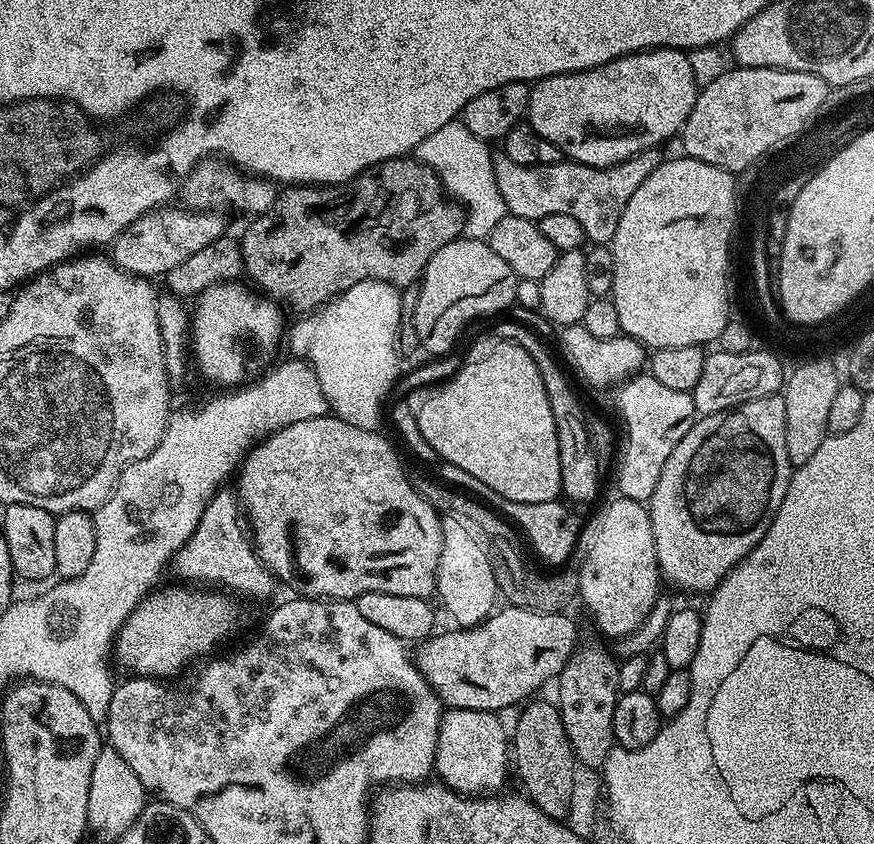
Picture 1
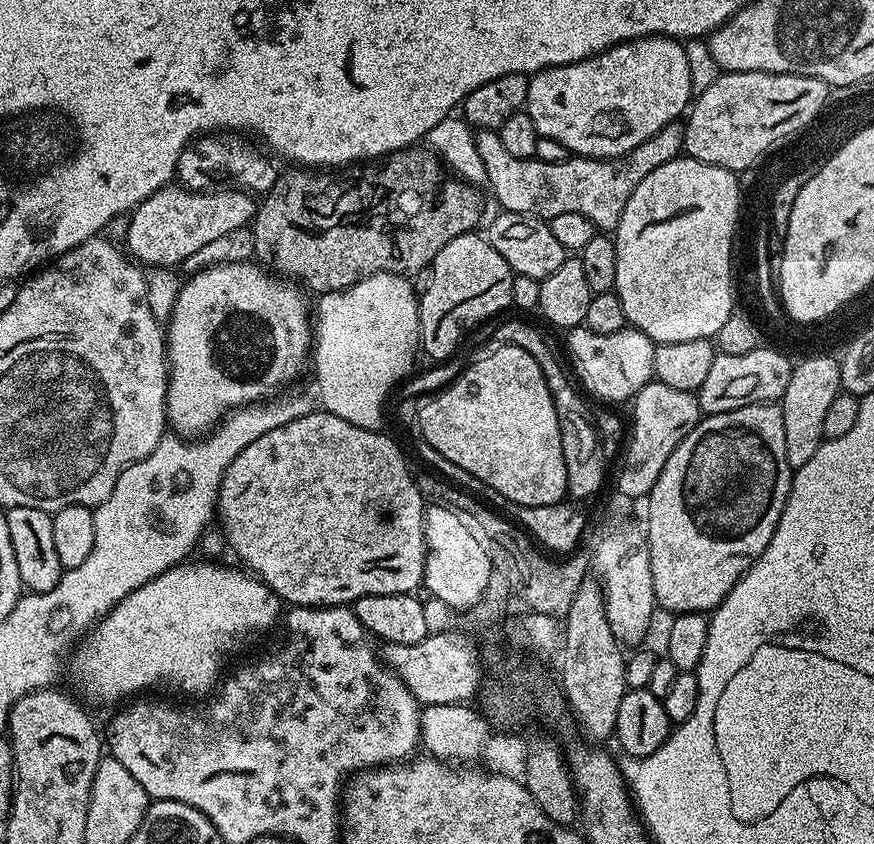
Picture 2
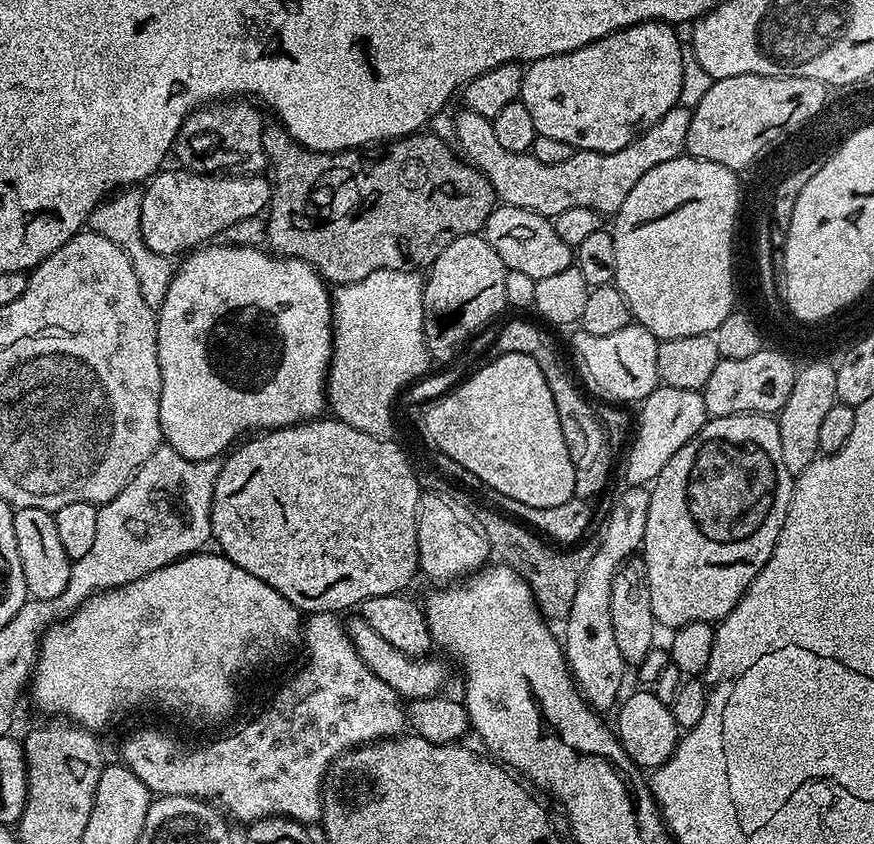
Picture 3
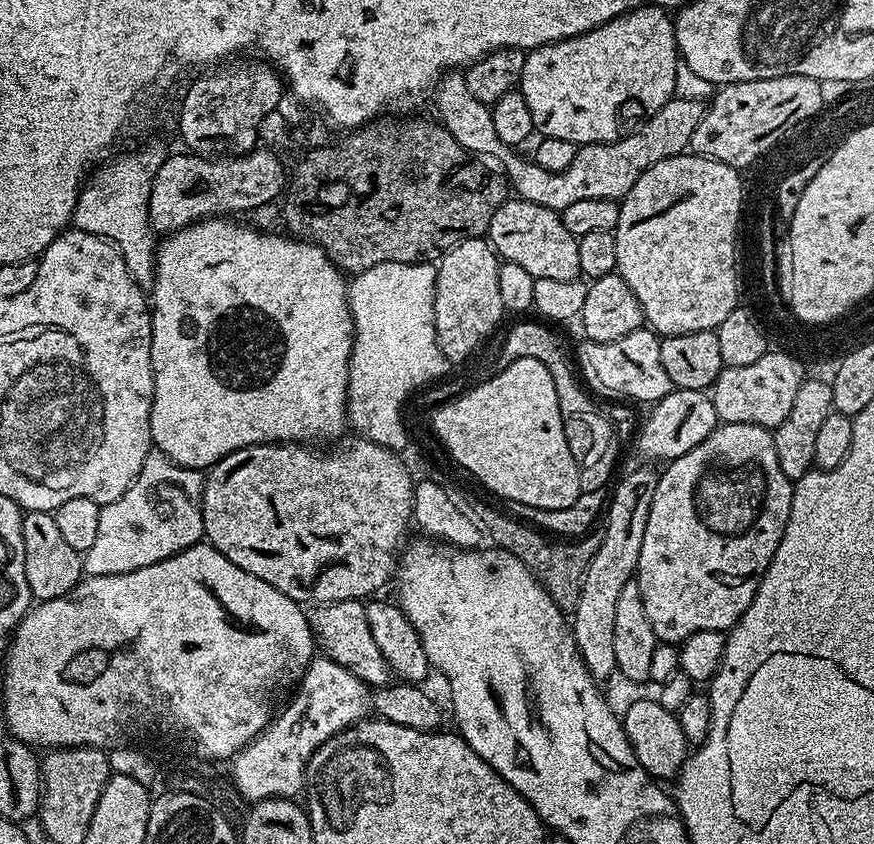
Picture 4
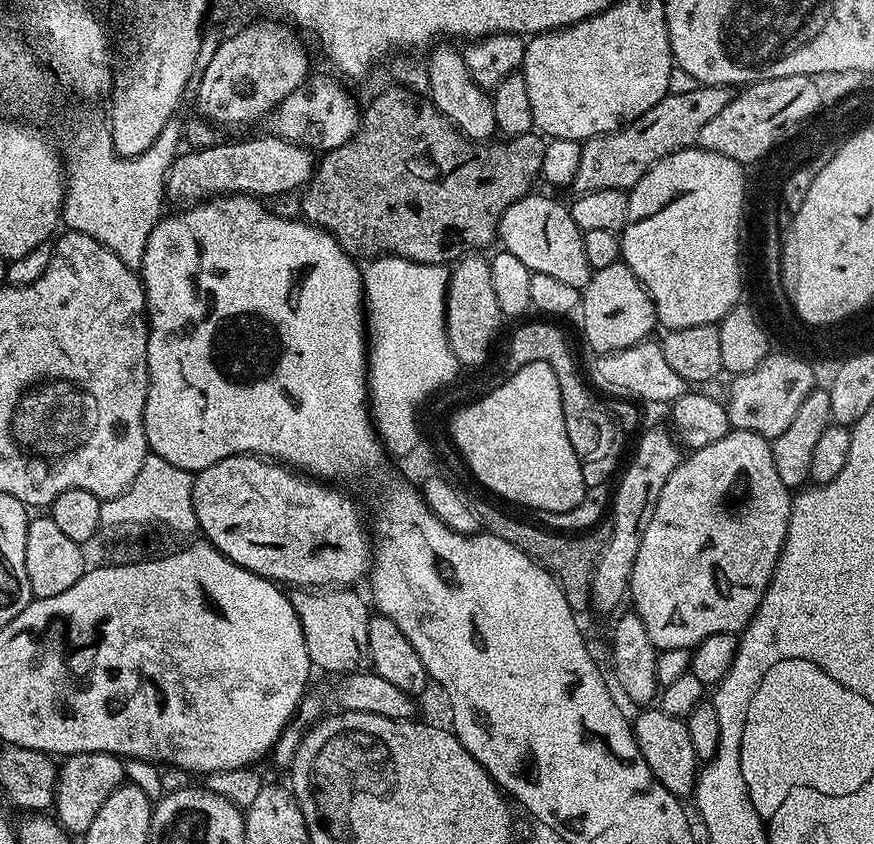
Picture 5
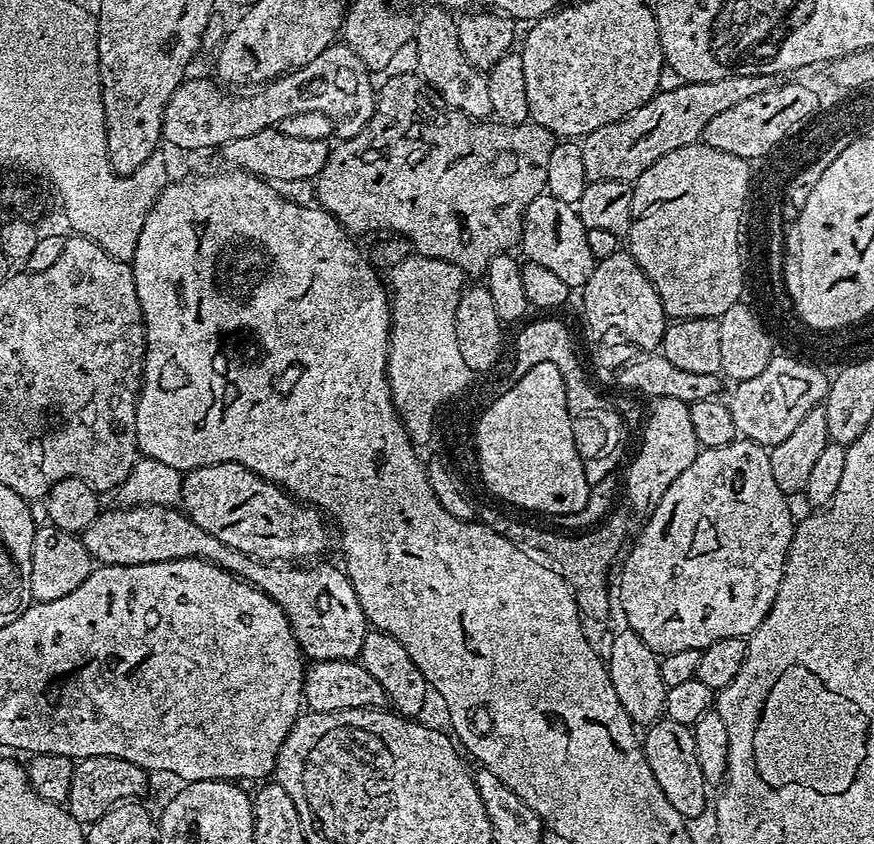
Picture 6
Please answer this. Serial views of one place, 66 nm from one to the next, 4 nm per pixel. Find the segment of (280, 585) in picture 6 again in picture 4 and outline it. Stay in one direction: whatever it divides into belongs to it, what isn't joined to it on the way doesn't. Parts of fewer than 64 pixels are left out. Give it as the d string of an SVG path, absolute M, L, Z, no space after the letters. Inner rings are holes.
M361 601L321 604L311 609L310 619L319 647L329 660L338 662L373 689L383 688L393 679L392 668L378 648L378 642L374 642L374 634L370 634L370 622L366 622L366 610Z

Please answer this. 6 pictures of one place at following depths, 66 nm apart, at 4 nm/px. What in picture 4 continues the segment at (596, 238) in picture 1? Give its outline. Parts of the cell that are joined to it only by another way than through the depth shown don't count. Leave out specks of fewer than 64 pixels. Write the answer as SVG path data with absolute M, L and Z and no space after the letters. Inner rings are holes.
M453 70L441 79L435 89L436 108L440 111L439 123L443 124L450 134L454 134L454 142L462 146L476 158L489 156L504 167L503 175L517 197L526 202L534 202L538 206L546 206L550 210L563 213L566 206L574 202L583 202L590 198L606 198L617 202L632 189L634 182L654 166L654 162L665 160L671 156L679 156L691 145L692 135L702 122L705 101L691 100L683 94L677 95L662 110L648 117L635 130L612 144L581 144L576 149L574 160L561 172L551 172L536 164L535 159L523 160L515 156L513 149L504 144L494 134L492 110L489 105L478 102L474 94L470 94L470 86L466 86L464 72Z

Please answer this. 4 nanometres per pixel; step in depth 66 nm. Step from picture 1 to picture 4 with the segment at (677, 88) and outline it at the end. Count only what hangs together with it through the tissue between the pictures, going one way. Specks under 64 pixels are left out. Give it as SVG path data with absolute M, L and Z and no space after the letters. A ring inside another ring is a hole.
M649 3L581 36L531 49L524 57L518 91L526 98L530 118L534 118L536 132L541 137L562 138L577 146L612 144L674 99L678 92L676 64L678 68L680 63L673 17L665 9Z

